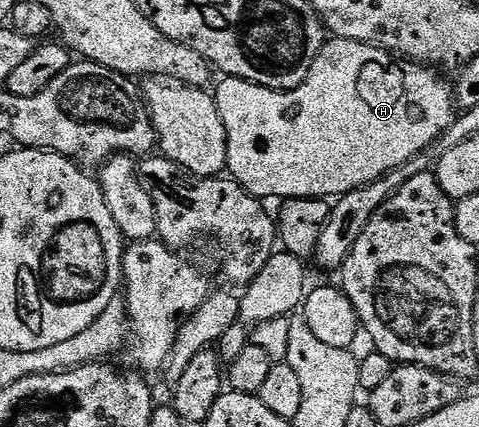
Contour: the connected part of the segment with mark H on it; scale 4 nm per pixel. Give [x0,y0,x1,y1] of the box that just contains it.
[213,37,455,199]

